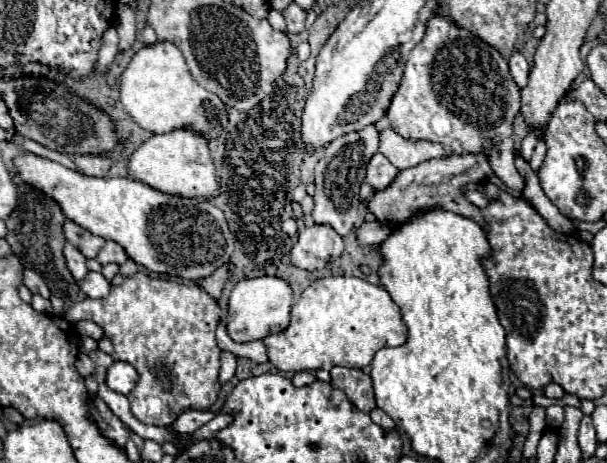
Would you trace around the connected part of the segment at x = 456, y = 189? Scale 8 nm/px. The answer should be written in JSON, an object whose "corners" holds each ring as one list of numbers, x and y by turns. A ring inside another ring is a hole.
{"corners":[[452,154,448,158,426,160,414,168,400,170,394,184,390,184,384,190,378,190,372,196,372,200,368,202,368,212,372,212,376,216,376,220,380,220,382,224,400,226,418,208,442,206,446,210,452,210,456,214,462,214,462,216,476,220,484,230,488,230,488,224,482,216,482,210,478,206,474,206,470,200,466,200,464,188,472,182,480,184,490,176,492,176,492,168,490,168,486,156,482,156,482,154,462,154,462,156]]}

